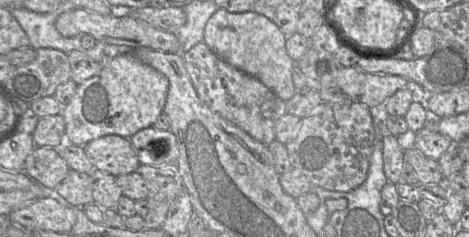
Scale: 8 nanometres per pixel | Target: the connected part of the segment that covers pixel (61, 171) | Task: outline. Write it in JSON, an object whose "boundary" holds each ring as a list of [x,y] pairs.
{"boundary":[[[36,146],[26,158],[23,171],[44,188],[55,190],[70,168],[55,148]]]}

